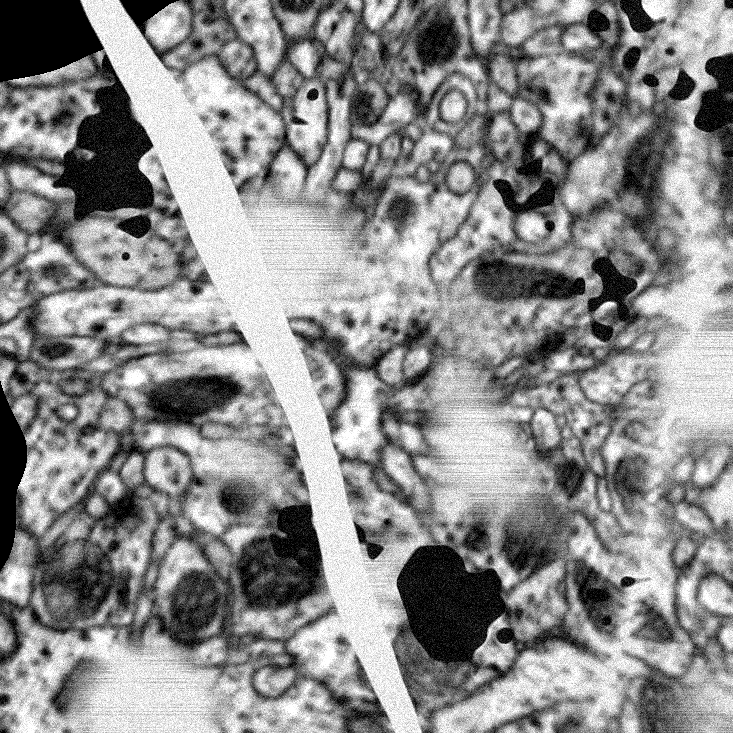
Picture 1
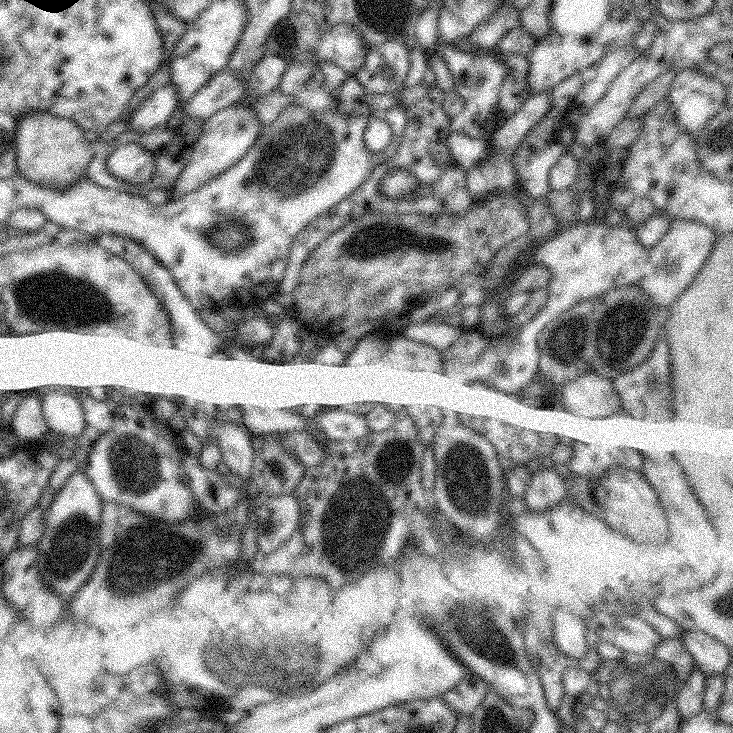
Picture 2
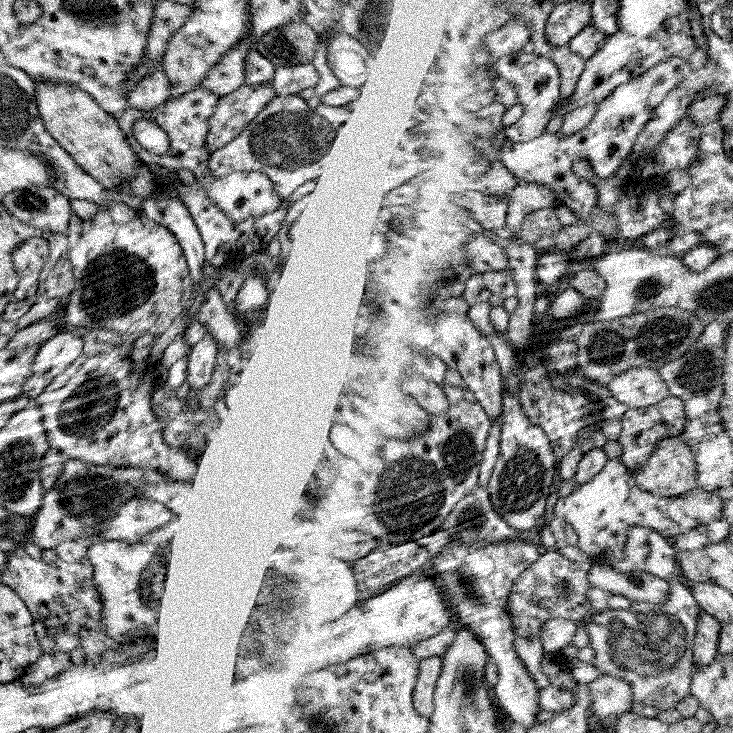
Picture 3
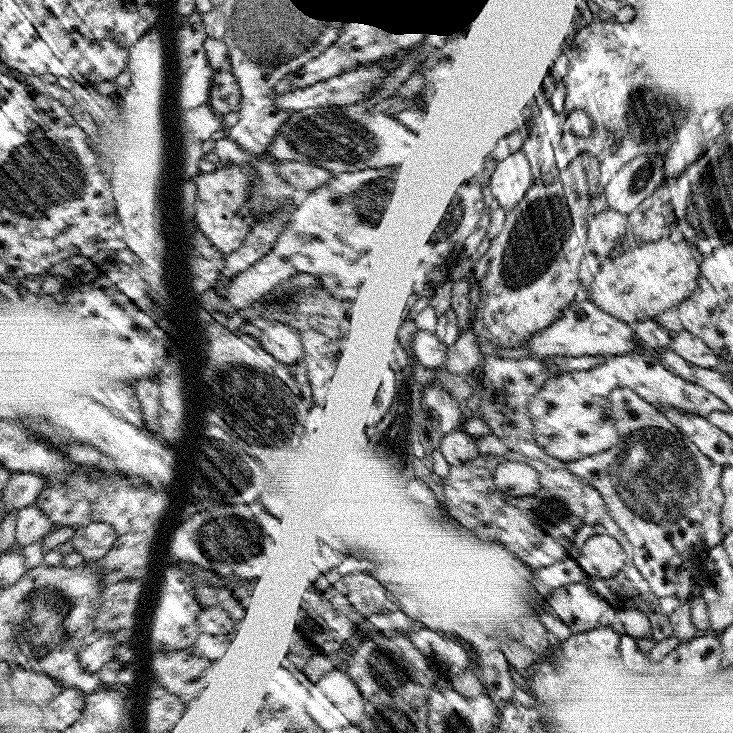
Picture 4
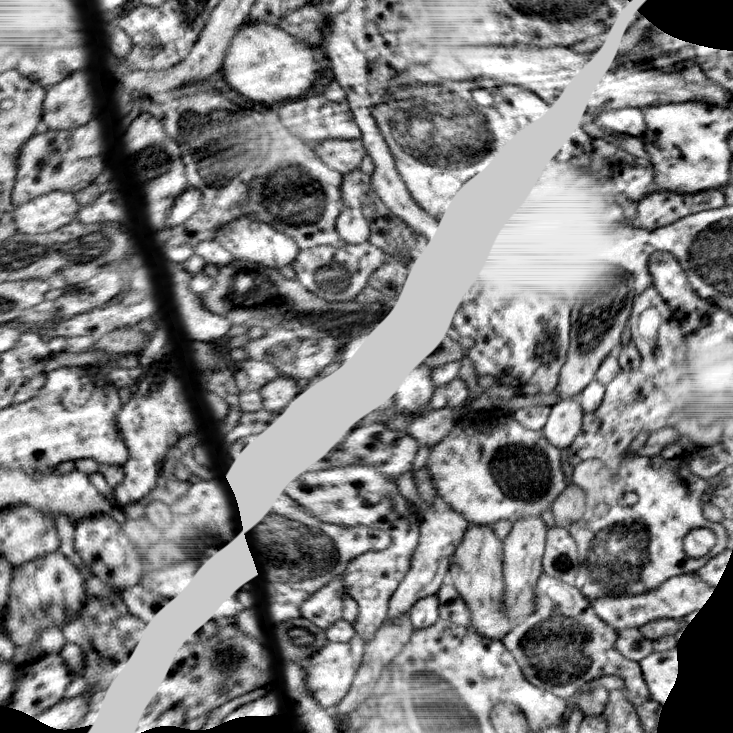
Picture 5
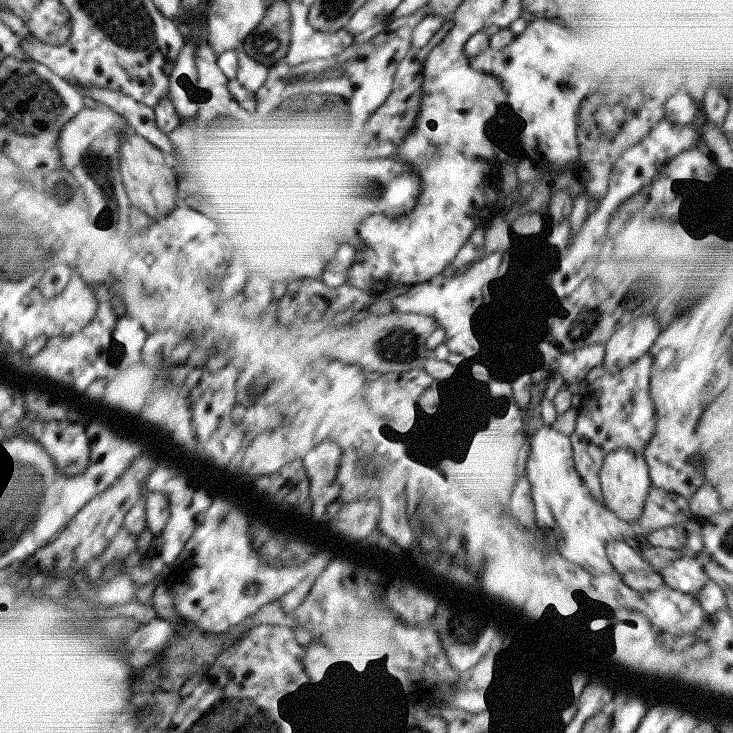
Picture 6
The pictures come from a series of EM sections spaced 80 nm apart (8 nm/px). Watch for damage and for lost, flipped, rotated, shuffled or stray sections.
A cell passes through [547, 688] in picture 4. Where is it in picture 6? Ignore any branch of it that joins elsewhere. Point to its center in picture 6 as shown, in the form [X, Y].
[542, 76]

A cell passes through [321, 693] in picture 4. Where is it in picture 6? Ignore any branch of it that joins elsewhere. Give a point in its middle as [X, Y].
[637, 338]

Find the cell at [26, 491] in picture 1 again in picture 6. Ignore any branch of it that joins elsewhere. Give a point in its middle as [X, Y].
[12, 229]

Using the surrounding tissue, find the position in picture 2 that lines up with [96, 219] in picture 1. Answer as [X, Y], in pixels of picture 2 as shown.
[35, 100]

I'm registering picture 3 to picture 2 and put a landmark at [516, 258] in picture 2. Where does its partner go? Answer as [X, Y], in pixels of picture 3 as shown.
[548, 259]

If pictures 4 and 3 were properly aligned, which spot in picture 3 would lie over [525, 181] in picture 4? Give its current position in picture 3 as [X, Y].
[73, 333]

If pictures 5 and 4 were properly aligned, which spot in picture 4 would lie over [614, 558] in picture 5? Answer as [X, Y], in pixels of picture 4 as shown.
[654, 121]

